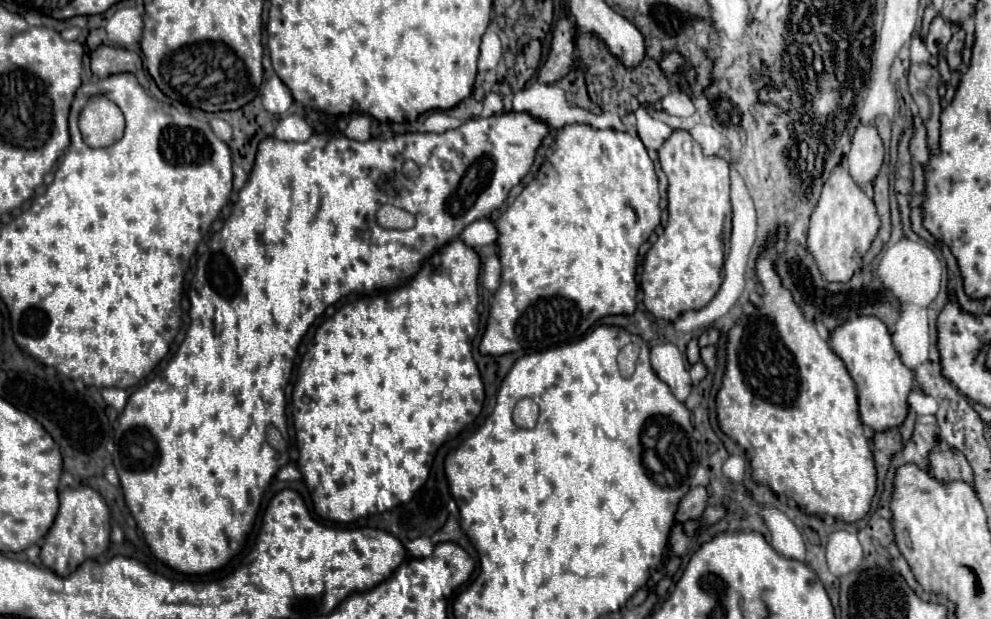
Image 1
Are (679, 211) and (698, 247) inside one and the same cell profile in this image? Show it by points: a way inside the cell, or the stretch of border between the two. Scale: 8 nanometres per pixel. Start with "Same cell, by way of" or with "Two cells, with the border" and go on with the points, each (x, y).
Same cell, by way of (690, 232)

